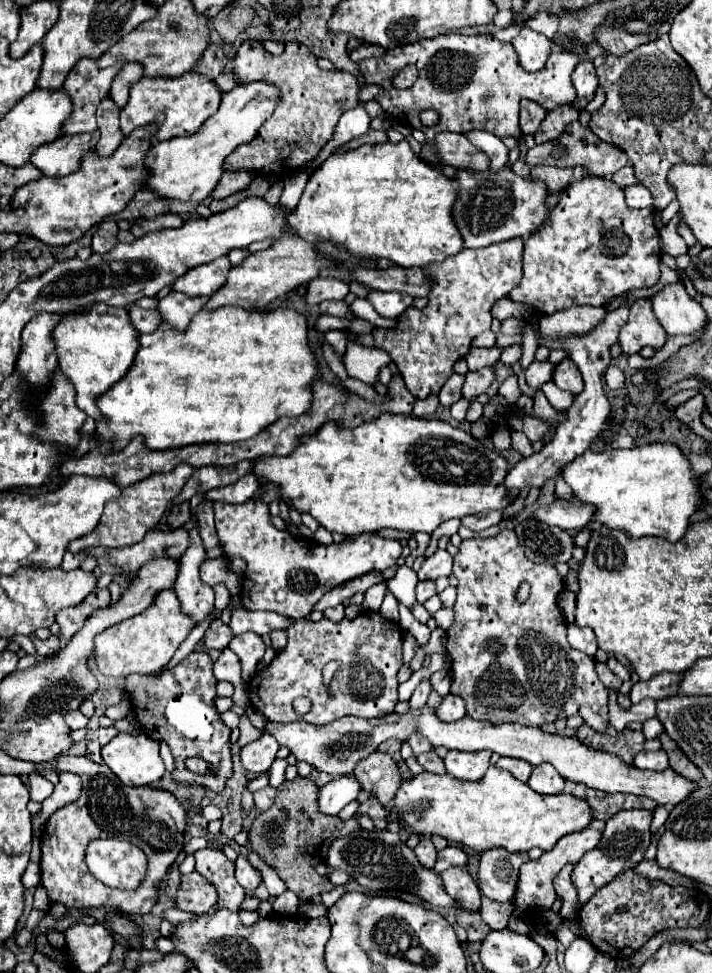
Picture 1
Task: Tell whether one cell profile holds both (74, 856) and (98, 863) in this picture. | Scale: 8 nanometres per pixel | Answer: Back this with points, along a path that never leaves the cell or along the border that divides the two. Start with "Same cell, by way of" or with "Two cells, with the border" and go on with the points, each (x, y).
Two cells, with the border (85, 854), (87, 868), (93, 877), (101, 881), (106, 887), (127, 891)

